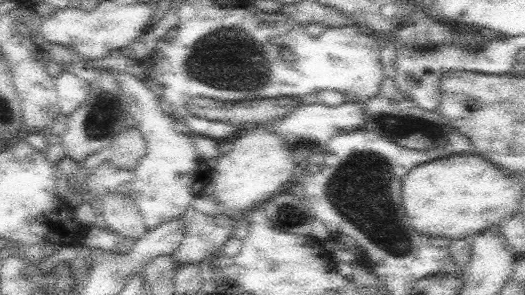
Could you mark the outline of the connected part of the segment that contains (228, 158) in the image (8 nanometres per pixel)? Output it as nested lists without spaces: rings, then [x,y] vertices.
[[[270,126],[246,128],[232,143],[232,149],[220,155],[218,165],[214,169],[217,175],[211,177],[208,185],[210,196],[224,209],[222,215],[228,218],[232,218],[232,213],[254,210],[254,207],[278,194],[297,166],[292,159],[292,151]]]

